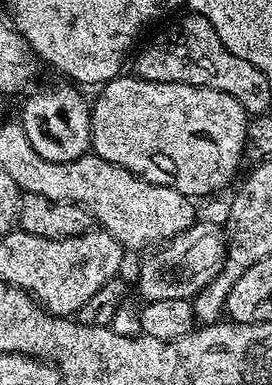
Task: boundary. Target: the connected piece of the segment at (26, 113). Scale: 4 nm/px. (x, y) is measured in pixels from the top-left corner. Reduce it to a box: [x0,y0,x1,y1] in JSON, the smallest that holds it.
[19,82,91,163]

